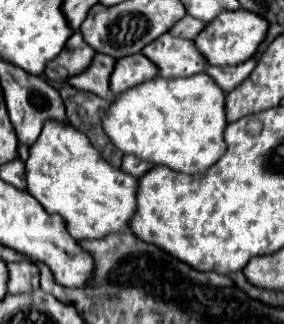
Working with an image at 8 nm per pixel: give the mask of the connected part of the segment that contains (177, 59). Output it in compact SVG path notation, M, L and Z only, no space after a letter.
M160 36L154 44L148 44L142 50L158 68L162 78L178 78L204 72L208 66L202 52L196 48L194 40L180 38L180 36Z

